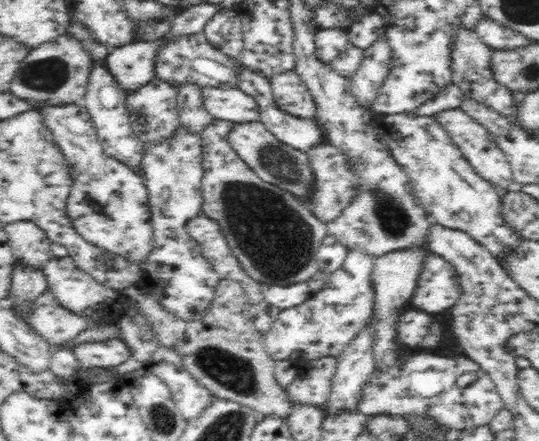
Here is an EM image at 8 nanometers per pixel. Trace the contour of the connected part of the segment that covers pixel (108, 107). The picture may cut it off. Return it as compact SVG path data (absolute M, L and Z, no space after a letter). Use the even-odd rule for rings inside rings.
M72 19L67 25L65 35L82 42L93 61L85 96L77 100L77 104L88 110L96 128L98 141L102 144L106 155L113 156L121 163L134 163L132 167L138 169L143 158L142 146L144 143L134 135L130 124L132 120L126 101L128 91L118 85L116 78L106 68L106 55L108 55L110 48L100 44L93 37L92 30L88 29L84 24L80 24L80 22L74 22Z

